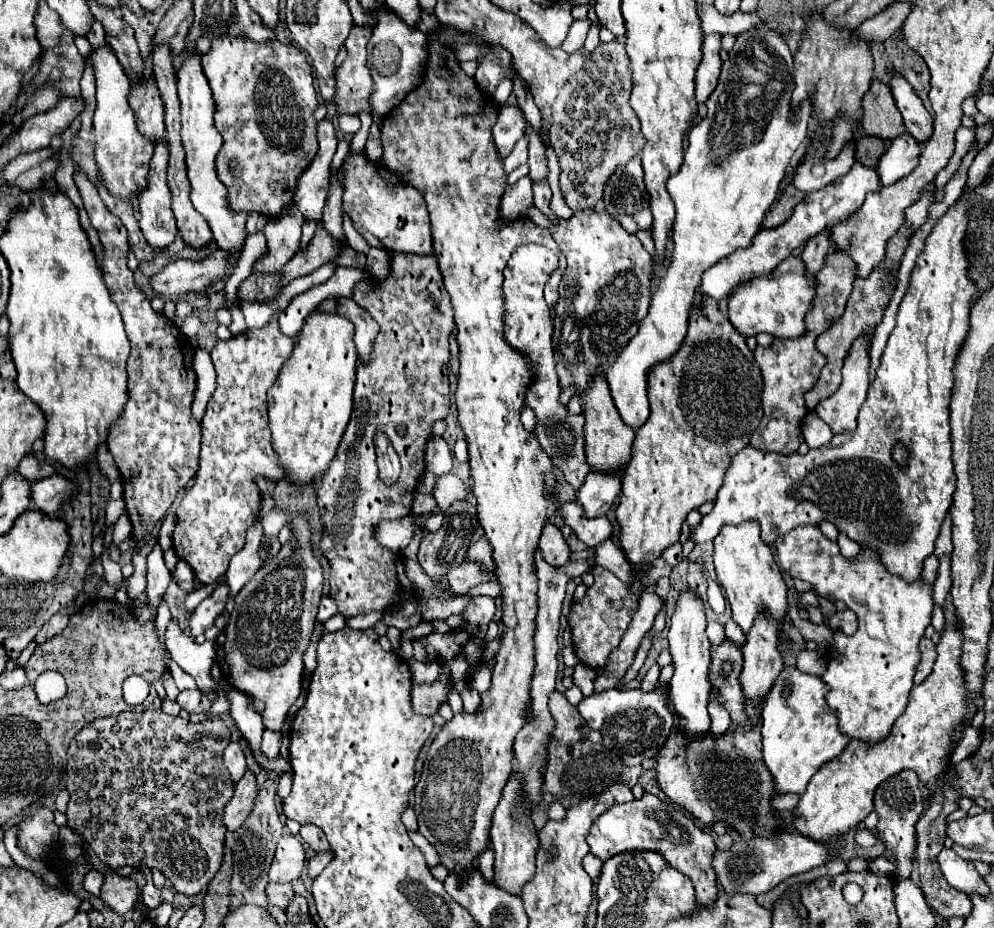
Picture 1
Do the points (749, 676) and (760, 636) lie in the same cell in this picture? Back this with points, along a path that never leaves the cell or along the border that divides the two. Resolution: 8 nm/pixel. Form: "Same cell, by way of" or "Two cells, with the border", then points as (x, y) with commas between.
Same cell, by way of (751, 655)

